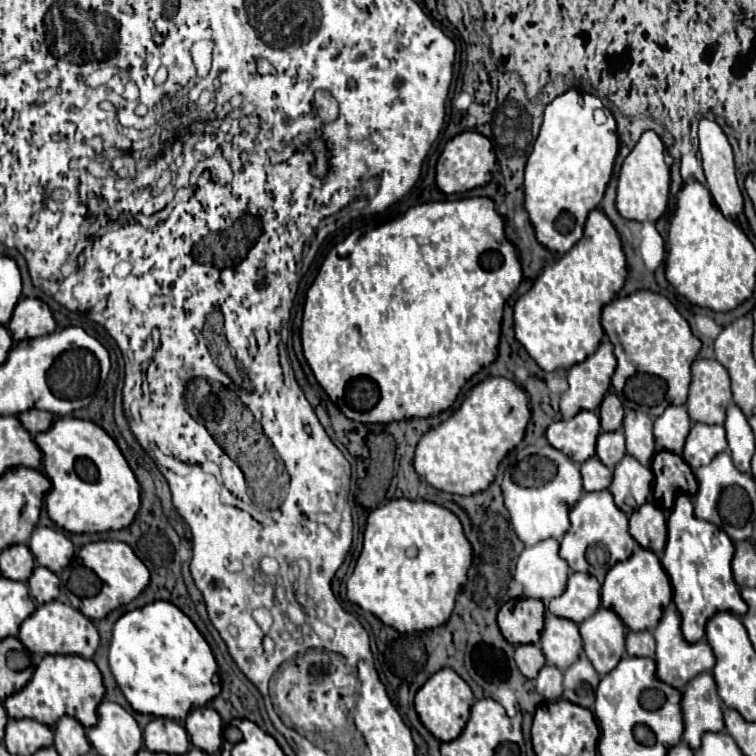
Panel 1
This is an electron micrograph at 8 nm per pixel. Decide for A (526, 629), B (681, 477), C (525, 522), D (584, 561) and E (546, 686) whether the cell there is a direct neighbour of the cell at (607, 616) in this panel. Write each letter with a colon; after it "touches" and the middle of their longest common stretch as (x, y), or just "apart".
A: apart
B: apart
C: apart
D: apart
E: apart

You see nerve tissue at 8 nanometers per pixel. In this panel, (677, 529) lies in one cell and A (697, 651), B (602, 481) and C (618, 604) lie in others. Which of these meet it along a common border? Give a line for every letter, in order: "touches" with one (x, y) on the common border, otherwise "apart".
A: touches (680, 626)
B: apart
C: touches (668, 577)

